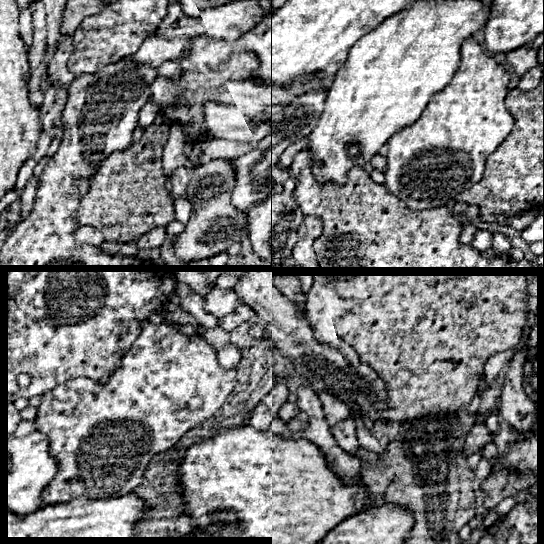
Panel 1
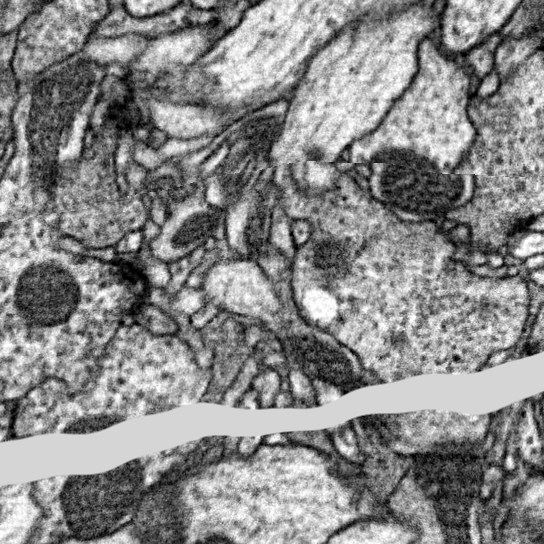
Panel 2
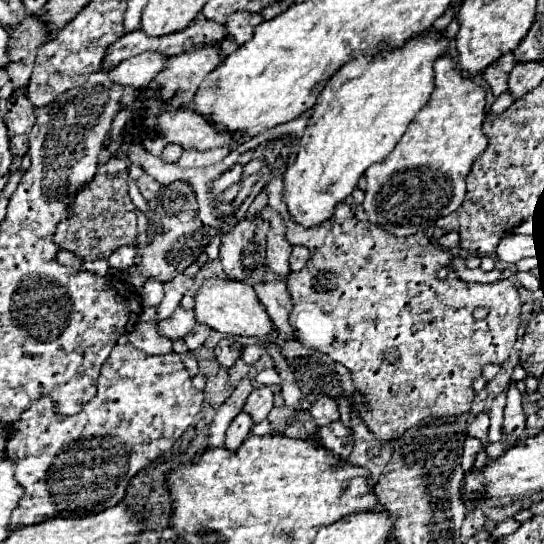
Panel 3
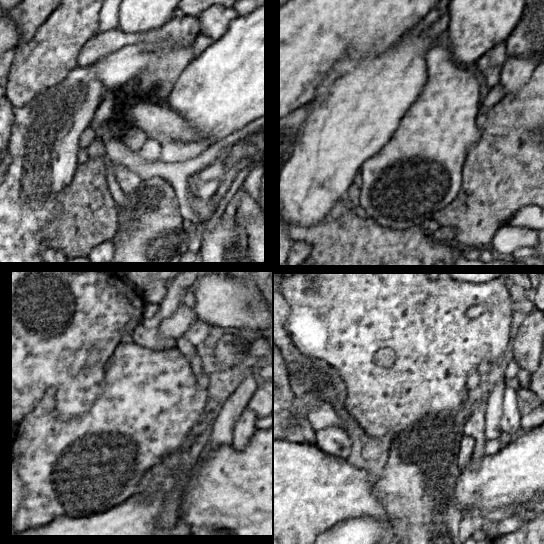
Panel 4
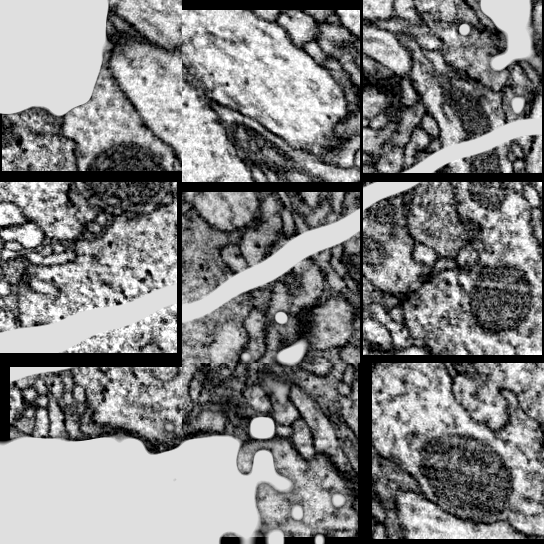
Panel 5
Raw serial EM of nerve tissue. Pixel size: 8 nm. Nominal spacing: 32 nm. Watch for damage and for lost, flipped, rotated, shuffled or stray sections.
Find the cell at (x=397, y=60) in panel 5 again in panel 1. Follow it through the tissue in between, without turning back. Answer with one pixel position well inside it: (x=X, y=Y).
(x=158, y=49)

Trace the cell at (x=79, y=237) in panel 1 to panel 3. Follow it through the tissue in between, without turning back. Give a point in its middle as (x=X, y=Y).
(x=65, y=258)

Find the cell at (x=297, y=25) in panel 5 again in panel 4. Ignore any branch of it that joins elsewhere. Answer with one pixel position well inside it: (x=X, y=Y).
(x=214, y=21)

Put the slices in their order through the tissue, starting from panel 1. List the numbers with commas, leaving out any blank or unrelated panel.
1, 2, 3, 4, 5

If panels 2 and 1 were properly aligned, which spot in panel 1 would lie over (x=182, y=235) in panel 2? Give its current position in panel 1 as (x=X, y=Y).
(x=206, y=236)

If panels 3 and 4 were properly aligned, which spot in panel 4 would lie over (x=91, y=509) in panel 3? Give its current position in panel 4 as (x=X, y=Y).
(x=98, y=507)

